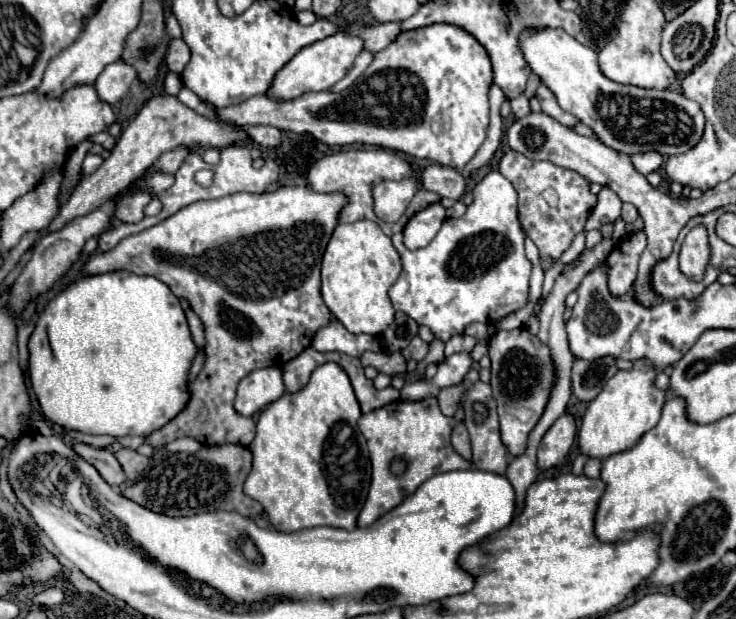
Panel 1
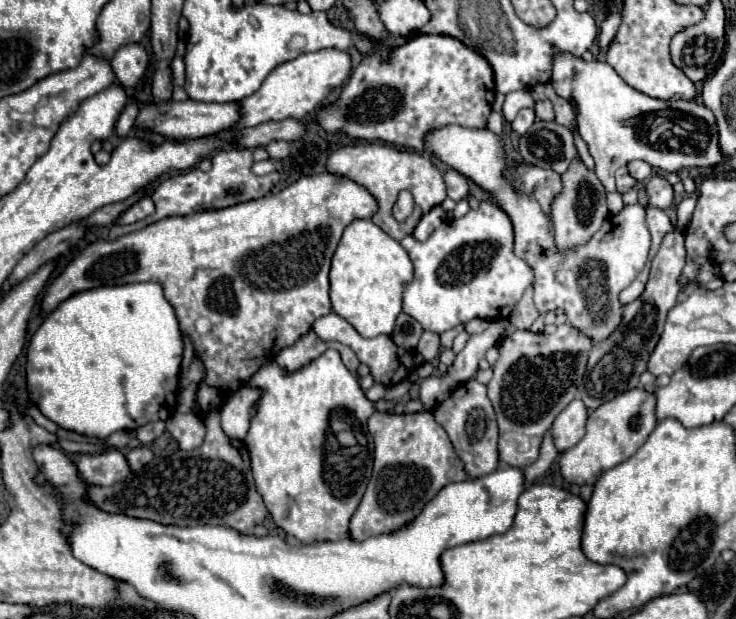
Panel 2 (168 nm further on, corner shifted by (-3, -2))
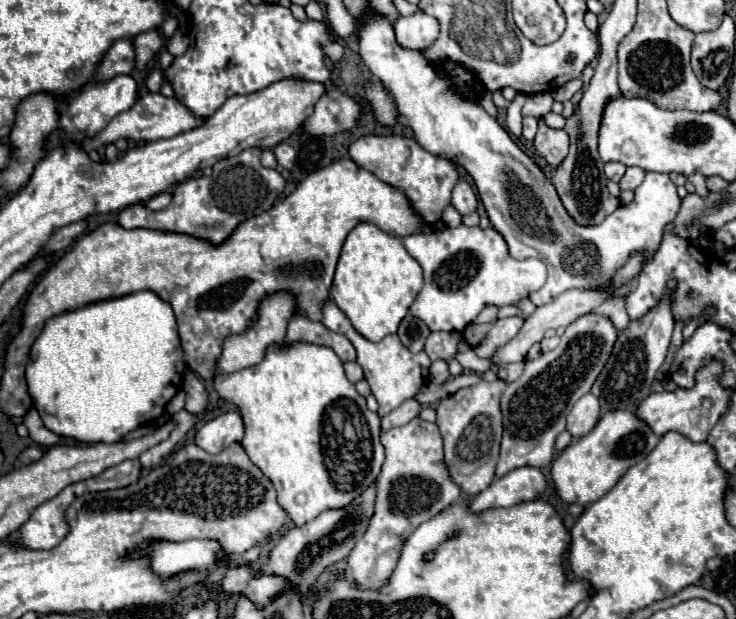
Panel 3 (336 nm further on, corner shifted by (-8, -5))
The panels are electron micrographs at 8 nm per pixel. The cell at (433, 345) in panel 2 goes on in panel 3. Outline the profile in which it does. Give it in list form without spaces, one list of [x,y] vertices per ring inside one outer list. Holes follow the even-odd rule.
[[[436,331],[430,333],[430,337],[426,339],[426,355],[430,357],[430,361],[438,361],[438,359],[452,359],[456,355],[456,345],[460,341],[458,333],[446,333],[446,331]]]

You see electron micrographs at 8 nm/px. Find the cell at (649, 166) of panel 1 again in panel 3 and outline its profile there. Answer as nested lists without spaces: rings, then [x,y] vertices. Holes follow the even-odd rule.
[[[628,167],[624,177],[622,177],[622,181],[620,181],[620,189],[622,191],[624,189],[636,189],[644,181],[644,175],[646,175],[644,169],[640,169],[640,167]]]

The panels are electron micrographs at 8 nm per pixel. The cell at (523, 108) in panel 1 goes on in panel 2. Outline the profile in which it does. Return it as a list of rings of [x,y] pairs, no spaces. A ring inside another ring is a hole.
[[[525,108],[525,110],[521,110],[521,112],[517,114],[517,118],[511,122],[511,128],[513,128],[513,132],[515,132],[517,136],[523,136],[523,134],[527,134],[527,130],[531,128],[533,120],[535,120],[535,114],[531,112],[531,108]]]

